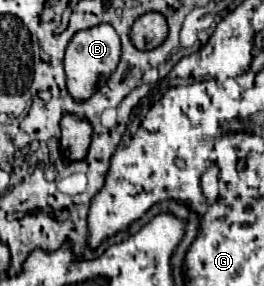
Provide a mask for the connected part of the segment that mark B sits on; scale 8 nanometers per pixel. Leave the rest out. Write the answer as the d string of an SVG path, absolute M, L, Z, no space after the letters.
M101 23L91 29L77 31L71 37L65 51L65 75L67 75L67 89L71 97L77 101L89 99L91 93L97 89L99 81L109 77L109 73L117 69L119 55L121 55L121 41L117 31L109 23Z

